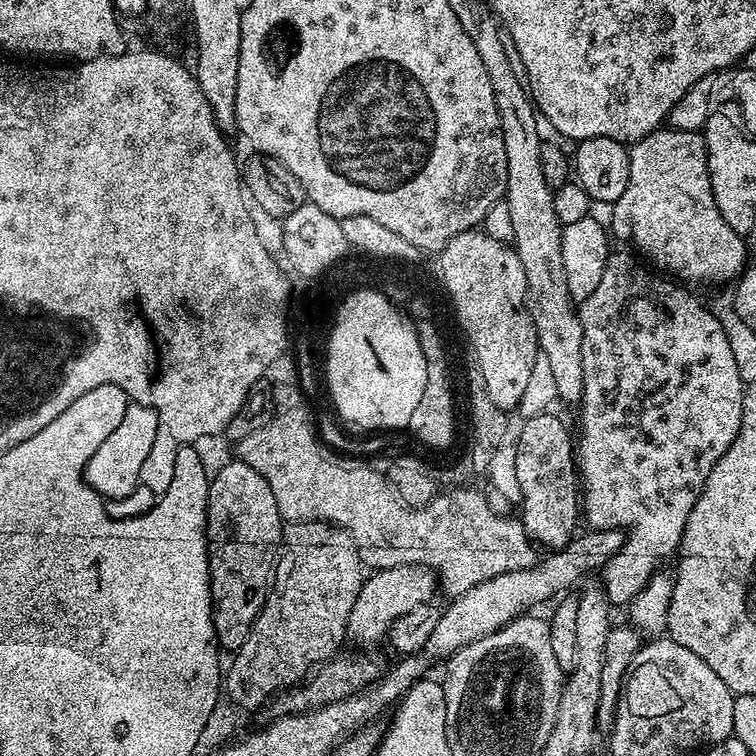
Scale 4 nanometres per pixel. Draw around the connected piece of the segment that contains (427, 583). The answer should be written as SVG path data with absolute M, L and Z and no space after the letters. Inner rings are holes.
M403 564L402 566L390 566L389 568L382 568L376 571L373 571L371 575L365 579L364 583L360 585L360 589L358 590L358 598L354 598L354 610L350 610L350 618L348 619L348 630L347 635L349 637L352 636L354 639L357 640L360 644L372 644L375 642L375 640L380 640L389 635L392 630L392 623L394 623L398 618L402 618L402 614L410 614L414 610L418 610L418 606L422 606L423 604L432 604L434 598L432 598L432 595L437 595L438 592L438 581L436 579L435 572L431 570L426 570L424 565L422 564Z

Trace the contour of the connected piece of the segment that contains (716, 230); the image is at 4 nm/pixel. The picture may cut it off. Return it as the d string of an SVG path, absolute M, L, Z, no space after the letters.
M661 126L628 148L628 165L630 178L626 182L626 194L622 194L622 198L618 198L612 205L611 235L620 240L632 239L631 247L645 261L653 260L657 269L665 268L660 270L677 281L689 285L735 281L744 272L744 259L750 252L745 237L730 227L726 218L722 218L718 202L714 202L714 190L708 173L708 151L703 135L700 132L683 132L671 126Z

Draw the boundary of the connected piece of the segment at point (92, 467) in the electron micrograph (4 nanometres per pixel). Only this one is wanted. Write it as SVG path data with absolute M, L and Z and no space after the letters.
M130 402L117 429L89 458L84 468L85 483L105 499L128 496L139 485L139 472L154 444L157 428L157 412L152 407Z

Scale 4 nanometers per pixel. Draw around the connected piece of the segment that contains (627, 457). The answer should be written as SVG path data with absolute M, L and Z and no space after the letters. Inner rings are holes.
M613 251L609 255L606 270L602 270L602 279L598 281L594 294L590 294L590 298L581 300L578 304L580 326L584 335L581 352L584 389L578 401L580 436L578 432L574 459L578 465L578 480L582 485L582 516L585 521L588 519L587 527L589 529L602 532L619 530L626 534L624 544L605 562L602 569L602 575L604 575L602 587L604 593L608 595L609 605L612 606L617 606L616 604L631 605L635 596L650 582L650 578L657 575L659 568L656 567L668 555L671 557L679 549L686 518L690 516L696 495L704 489L704 483L714 462L718 462L718 458L722 458L722 454L726 454L730 442L734 442L734 438L740 432L746 387L746 381L738 374L738 362L734 362L734 350L730 350L730 338L726 338L726 330L722 326L719 315L715 311L711 312L706 305L700 304L698 297L691 296L687 292L687 290L689 291L687 287L681 286L655 271L647 272L643 268L645 265L631 251L628 252Z

